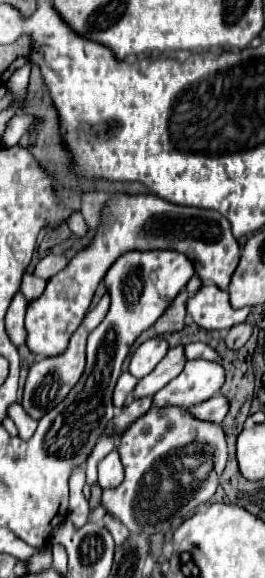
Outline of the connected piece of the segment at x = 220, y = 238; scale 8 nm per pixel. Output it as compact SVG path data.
M111 194L103 210L103 220L99 222L91 244L77 252L69 260L69 264L47 282L45 292L37 300L29 302L25 328L29 334L27 346L31 348L31 352L41 356L55 356L63 352L69 344L71 334L79 328L91 304L91 298L109 266L123 252L133 250L181 252L193 262L195 274L203 284L209 282L219 286L221 290L227 290L241 256L241 248L231 234L231 226L219 212L169 204L167 200L153 194Z

